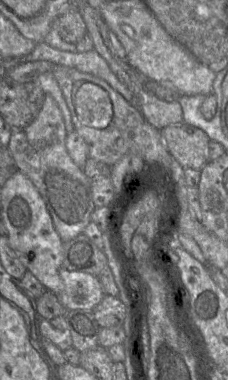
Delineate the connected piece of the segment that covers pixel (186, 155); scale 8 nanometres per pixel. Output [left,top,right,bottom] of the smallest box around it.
[160,122,210,170]

